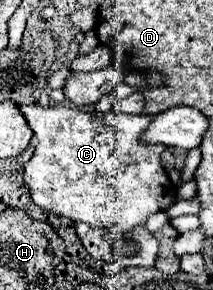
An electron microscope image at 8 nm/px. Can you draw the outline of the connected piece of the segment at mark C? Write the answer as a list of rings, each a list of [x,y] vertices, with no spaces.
[[[39,103],[19,105],[19,111],[27,119],[27,125],[37,139],[35,155],[25,165],[25,183],[31,189],[31,199],[43,211],[51,211],[73,221],[83,221],[91,227],[105,227],[117,233],[127,233],[129,229],[143,225],[151,213],[167,211],[169,205],[173,205],[175,185],[167,177],[159,159],[165,147],[145,145],[139,141],[153,115],[121,115],[115,111],[93,113],[65,105],[43,107]]]

